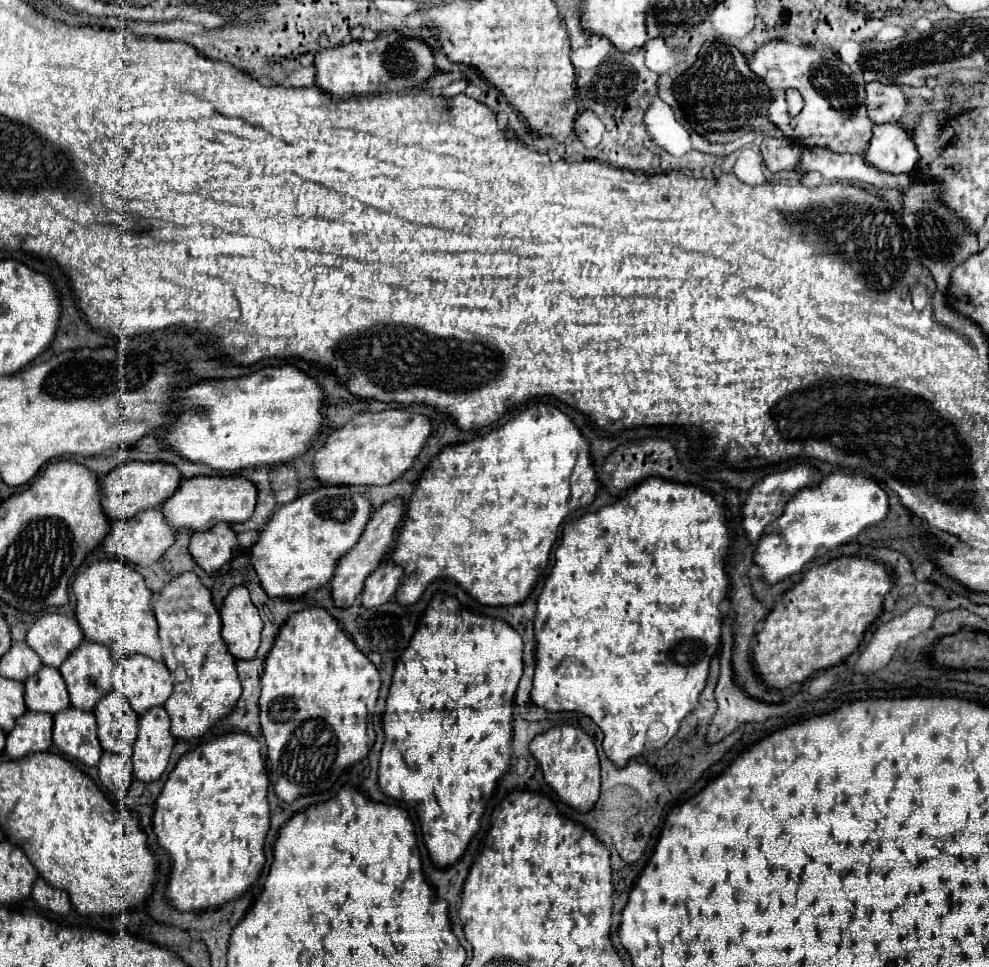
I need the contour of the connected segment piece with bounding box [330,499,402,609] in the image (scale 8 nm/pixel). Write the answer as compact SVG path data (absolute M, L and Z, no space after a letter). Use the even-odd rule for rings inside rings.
M396 499L396 501L390 501L386 505L382 505L378 511L374 511L370 515L370 521L366 525L366 529L362 531L358 543L348 551L344 553L340 559L338 559L338 565L336 565L336 571L334 571L334 577L330 581L330 587L332 587L332 599L334 599L334 605L338 609L346 609L350 605L354 605L358 601L358 595L362 593L362 587L364 587L364 581L366 577L380 565L384 553L390 549L392 541L394 541L394 531L400 523L400 515L402 515L402 503Z

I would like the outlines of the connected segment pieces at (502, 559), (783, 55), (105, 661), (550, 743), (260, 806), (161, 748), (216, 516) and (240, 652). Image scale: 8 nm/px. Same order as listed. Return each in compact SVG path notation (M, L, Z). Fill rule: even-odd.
M536 405L532 409L522 411L520 415L512 417L510 421L506 421L502 427L490 431L488 435L480 435L472 441L460 443L460 445L452 445L452 447L444 447L426 467L424 475L420 477L420 483L416 485L408 509L406 509L406 519L404 525L400 529L400 535L394 543L390 561L400 565L404 569L404 577L400 581L400 587L394 595L396 603L402 605L414 605L422 593L426 591L426 587L434 581L434 579L444 579L450 577L454 579L472 599L476 599L482 605L490 605L490 607L500 607L500 605L516 605L520 601L524 601L532 589L532 585L538 579L538 573L546 567L548 557L550 557L550 547L554 545L554 539L558 539L558 527L560 523L574 511L578 509L586 509L598 491L598 479L596 479L596 471L592 467L590 461L590 445L588 441L580 435L580 431L576 429L576 425L572 423L572 419L568 415L564 415L560 409L556 409L554 405Z
M778 39L778 41L770 41L770 43L762 45L760 49L756 49L752 53L752 57L748 57L748 67L756 75L756 81L762 81L770 91L772 103L766 111L766 117L770 119L770 123L774 123L796 145L802 145L802 147L828 147L828 149L838 151L838 153L862 153L866 149L866 139L870 139L872 123L866 115L864 87L856 85L854 71L846 63L840 61L838 53L818 49L818 47L812 47L812 45L792 45L784 39ZM788 87L796 87L804 97L804 107L796 117L786 115L784 91Z
M84 641L82 647L78 647L78 651L74 655L70 655L70 659L66 659L60 665L60 673L62 673L64 681L66 681L72 707L80 707L82 711L92 711L96 707L96 703L106 693L112 691L114 667L116 667L116 661L114 661L114 655L112 655L112 651L108 647Z
M564 725L562 729L550 729L544 735L538 735L534 743L530 743L530 751L534 751L534 757L538 759L544 781L558 793L558 797L578 809L580 813L592 811L600 797L600 763L596 755L596 747L590 735L586 735L580 727Z
M220 735L180 757L154 809L158 845L172 857L168 903L180 911L206 911L242 897L264 867L264 839L270 829L268 777L258 739Z
M154 707L138 721L138 739L134 743L134 777L150 783L164 773L176 739L170 735L170 717L164 707Z
M192 477L184 479L172 497L162 503L162 515L172 529L206 531L220 521L244 523L256 507L256 487L244 477Z
M232 587L220 607L222 639L234 659L250 661L260 645L262 619L250 601L246 587Z

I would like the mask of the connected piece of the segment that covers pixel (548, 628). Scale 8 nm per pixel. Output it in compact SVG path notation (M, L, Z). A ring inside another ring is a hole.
M648 477L632 491L628 491L614 505L606 505L600 511L586 513L580 519L570 521L564 527L562 545L556 551L556 563L536 599L534 637L536 637L536 673L530 699L534 705L546 711L576 711L590 717L604 731L604 753L616 765L626 765L630 757L644 751L654 751L666 745L676 735L680 721L698 705L698 695L706 685L710 657L720 645L720 603L728 589L728 575L724 569L724 557L732 545L724 507L720 507L710 493L694 485L672 483L662 477Z

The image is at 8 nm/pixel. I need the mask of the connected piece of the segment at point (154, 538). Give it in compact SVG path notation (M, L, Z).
M158 509L142 511L136 517L132 517L130 521L126 521L126 525L128 525L126 529L120 529L118 523L112 523L112 529L102 543L102 549L108 555L118 555L118 557L132 561L134 565L148 567L148 565L156 563L164 555L164 551L174 543L174 531L170 531L170 527L166 527L166 523L162 523L162 515L158 515Z

